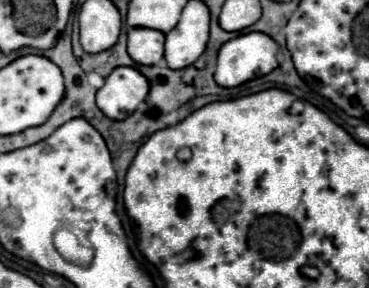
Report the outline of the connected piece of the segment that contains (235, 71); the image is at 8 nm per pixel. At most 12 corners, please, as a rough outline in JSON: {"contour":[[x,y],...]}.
{"contour":[[268,34],[222,44],[214,80],[234,88],[278,66]]}

